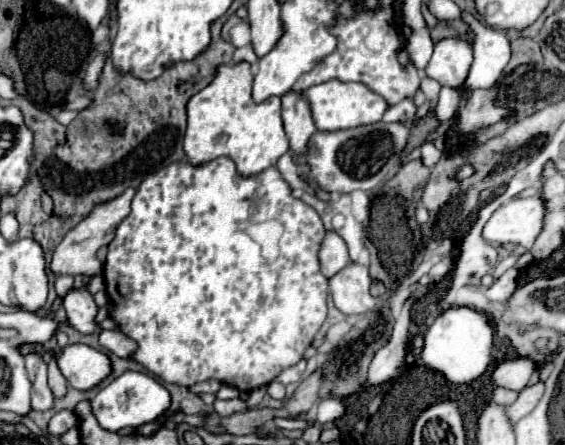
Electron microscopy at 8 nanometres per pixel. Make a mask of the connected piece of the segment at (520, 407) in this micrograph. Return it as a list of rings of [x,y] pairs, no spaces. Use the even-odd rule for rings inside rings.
[[[535,383],[533,387],[527,387],[521,391],[519,399],[507,407],[507,417],[511,423],[517,423],[521,417],[525,417],[527,413],[533,411],[533,407],[537,405],[537,401],[541,399],[543,395],[543,383]]]

